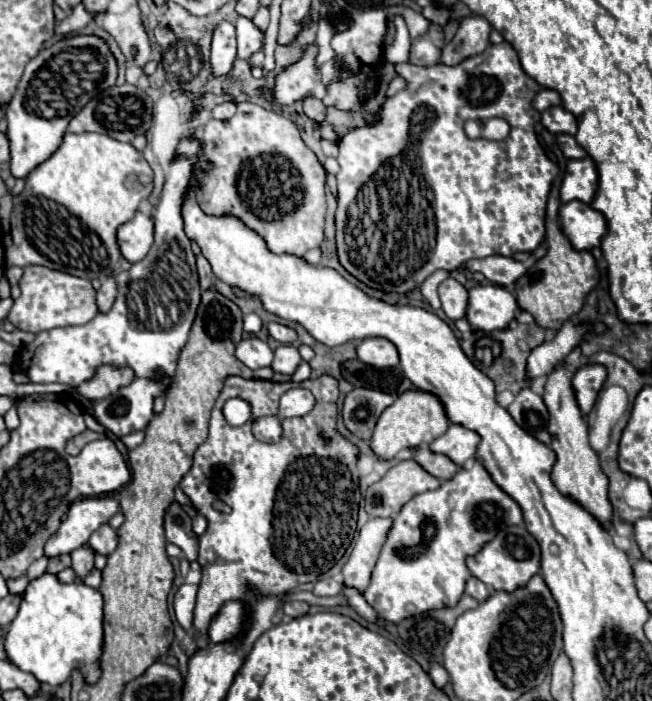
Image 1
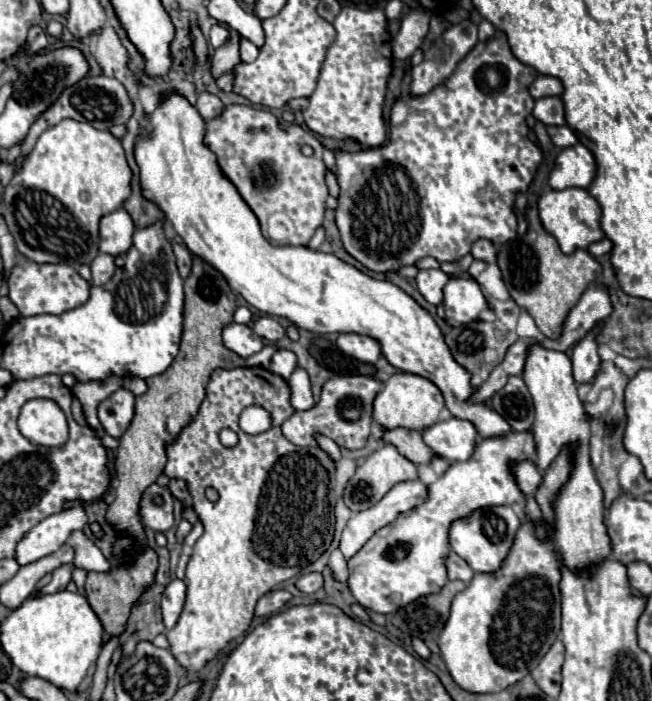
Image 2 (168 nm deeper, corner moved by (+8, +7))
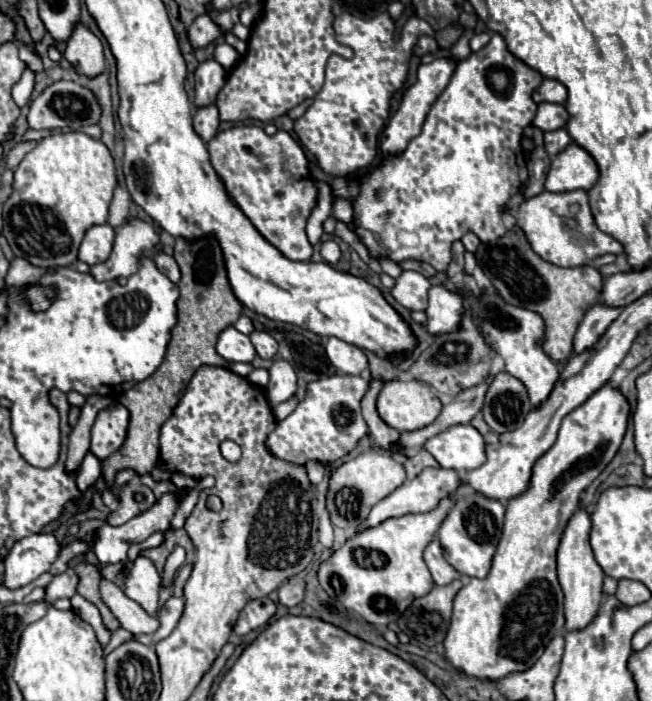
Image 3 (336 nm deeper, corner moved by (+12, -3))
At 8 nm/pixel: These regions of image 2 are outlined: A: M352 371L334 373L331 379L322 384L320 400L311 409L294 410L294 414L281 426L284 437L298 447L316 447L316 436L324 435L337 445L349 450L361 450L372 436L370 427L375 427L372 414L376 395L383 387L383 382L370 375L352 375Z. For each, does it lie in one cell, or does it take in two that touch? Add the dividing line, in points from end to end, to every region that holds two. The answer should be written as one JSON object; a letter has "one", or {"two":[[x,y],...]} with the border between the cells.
{"A":"one"}

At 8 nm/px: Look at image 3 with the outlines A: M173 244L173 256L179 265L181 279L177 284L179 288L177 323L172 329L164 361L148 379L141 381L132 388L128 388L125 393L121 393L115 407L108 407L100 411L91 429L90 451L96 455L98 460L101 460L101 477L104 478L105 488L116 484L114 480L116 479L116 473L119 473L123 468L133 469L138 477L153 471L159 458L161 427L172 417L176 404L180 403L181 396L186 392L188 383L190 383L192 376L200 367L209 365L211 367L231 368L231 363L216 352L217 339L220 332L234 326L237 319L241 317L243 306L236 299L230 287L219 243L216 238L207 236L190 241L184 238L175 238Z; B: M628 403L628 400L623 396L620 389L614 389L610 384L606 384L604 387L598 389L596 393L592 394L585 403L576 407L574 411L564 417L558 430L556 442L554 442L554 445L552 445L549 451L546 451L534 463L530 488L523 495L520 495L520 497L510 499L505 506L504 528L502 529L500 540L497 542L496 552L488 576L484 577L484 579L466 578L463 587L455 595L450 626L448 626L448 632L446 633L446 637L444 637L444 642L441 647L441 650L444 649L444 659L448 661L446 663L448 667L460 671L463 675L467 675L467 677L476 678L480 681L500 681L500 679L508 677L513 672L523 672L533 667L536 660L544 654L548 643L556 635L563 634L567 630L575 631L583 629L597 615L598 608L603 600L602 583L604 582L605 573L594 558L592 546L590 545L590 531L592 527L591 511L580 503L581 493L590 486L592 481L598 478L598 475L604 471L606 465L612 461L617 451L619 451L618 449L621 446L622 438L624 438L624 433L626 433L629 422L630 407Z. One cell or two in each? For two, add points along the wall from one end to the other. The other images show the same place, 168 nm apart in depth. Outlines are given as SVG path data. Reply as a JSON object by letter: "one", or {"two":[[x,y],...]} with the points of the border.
{"A":{"two":[[117,401],[128,411],[128,426],[125,439],[115,451],[101,462]]},"B":{"two":[[580,503],[565,524],[556,549],[556,575],[563,592],[564,628],[566,630]]}}

